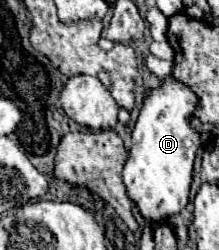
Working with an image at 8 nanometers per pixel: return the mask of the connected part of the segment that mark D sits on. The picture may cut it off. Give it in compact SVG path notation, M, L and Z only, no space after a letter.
M169 75L163 79L159 89L147 93L139 119L133 127L133 147L123 167L123 183L127 187L127 197L151 223L167 221L189 203L193 159L201 147L201 137L189 123L195 107L197 97L191 89Z

